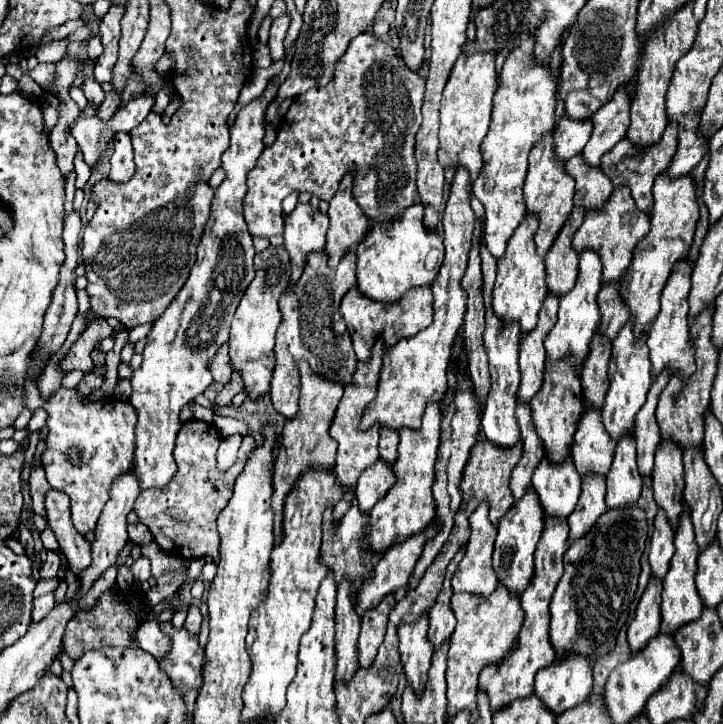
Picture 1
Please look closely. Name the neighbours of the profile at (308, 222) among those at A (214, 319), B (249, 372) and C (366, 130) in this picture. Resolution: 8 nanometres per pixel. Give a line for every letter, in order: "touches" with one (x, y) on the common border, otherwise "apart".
A: apart
B: touches (289, 261)
C: touches (283, 225)

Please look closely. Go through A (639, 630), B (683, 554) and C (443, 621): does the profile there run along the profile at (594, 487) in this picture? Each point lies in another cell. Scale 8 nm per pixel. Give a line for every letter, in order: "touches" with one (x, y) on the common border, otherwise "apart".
A: apart
B: apart
C: apart

